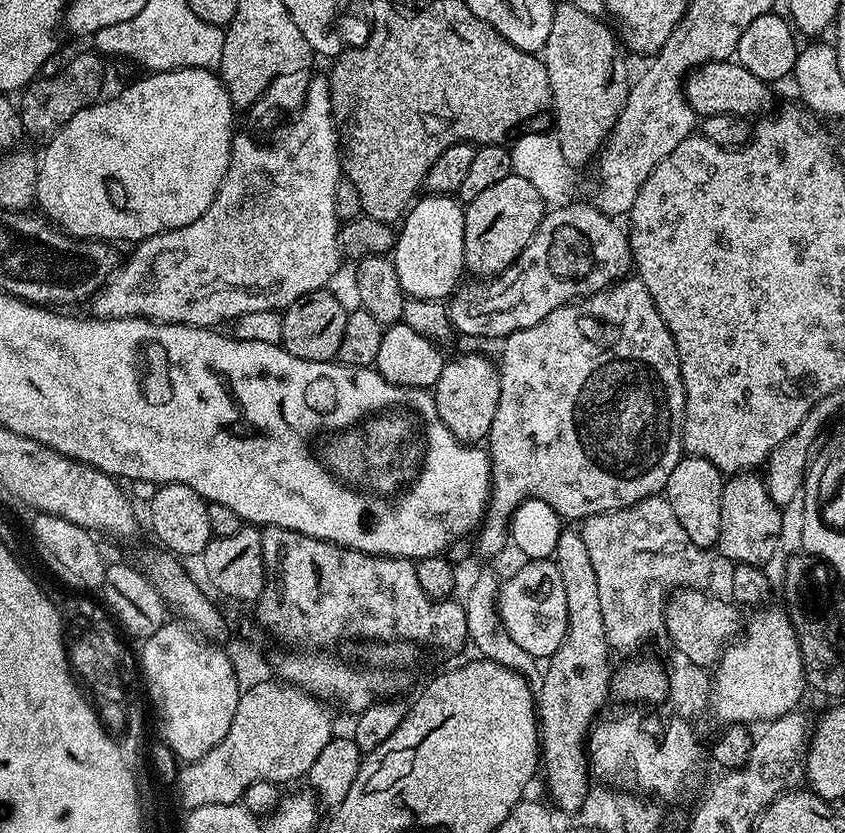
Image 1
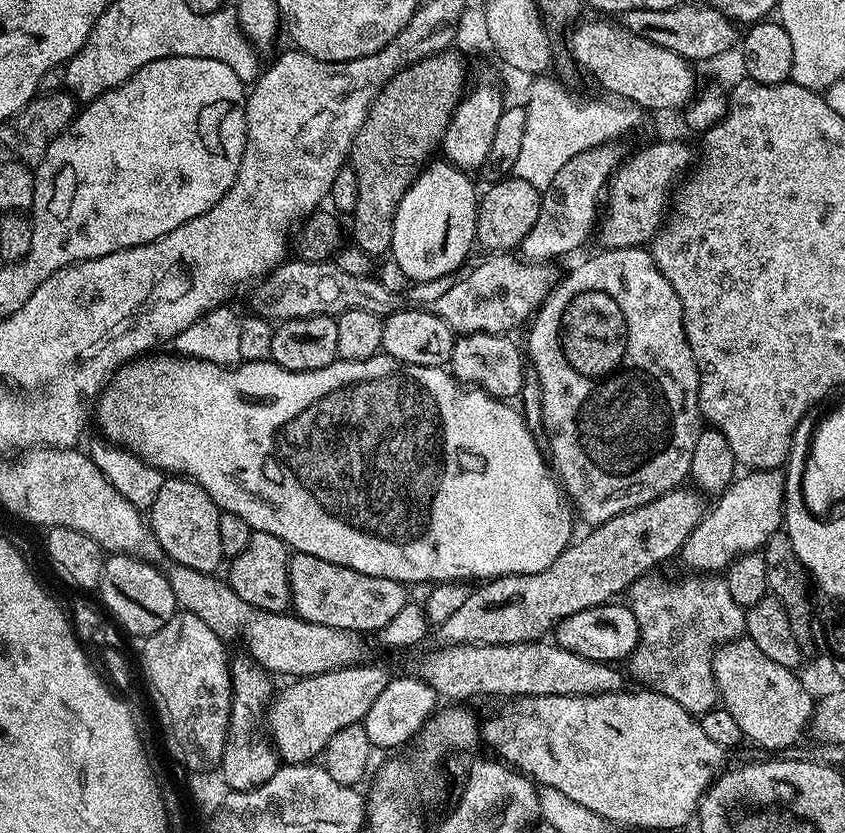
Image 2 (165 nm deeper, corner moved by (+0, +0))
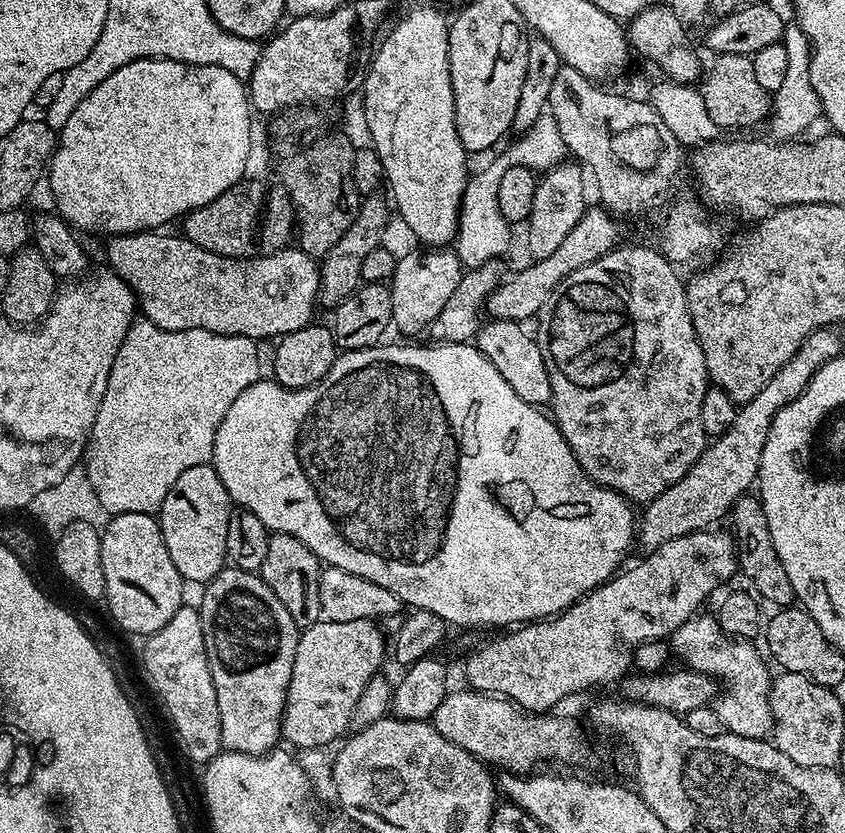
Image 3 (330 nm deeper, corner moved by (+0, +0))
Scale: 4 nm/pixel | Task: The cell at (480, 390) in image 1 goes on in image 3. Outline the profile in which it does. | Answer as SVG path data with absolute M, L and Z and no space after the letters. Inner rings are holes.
M489 319L487 322L481 323L480 331L474 337L474 343L477 350L490 362L490 366L494 366L494 370L498 370L498 374L502 374L502 378L506 378L510 390L514 390L514 394L518 394L518 398L522 398L522 402L544 406L552 398L550 374L546 370L546 362L542 358L540 343L529 329L527 332L524 328L527 327L515 320Z

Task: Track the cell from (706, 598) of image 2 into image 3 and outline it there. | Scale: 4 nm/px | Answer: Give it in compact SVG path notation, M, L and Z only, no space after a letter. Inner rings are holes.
M697 614L678 626L670 637L670 648L680 659L681 665L693 668L722 682L722 691L714 701L718 718L722 718L725 733L742 738L762 740L772 735L772 711L770 710L770 675L764 665L765 657L755 648L752 640L737 640L727 636L720 628L720 621L715 615Z

